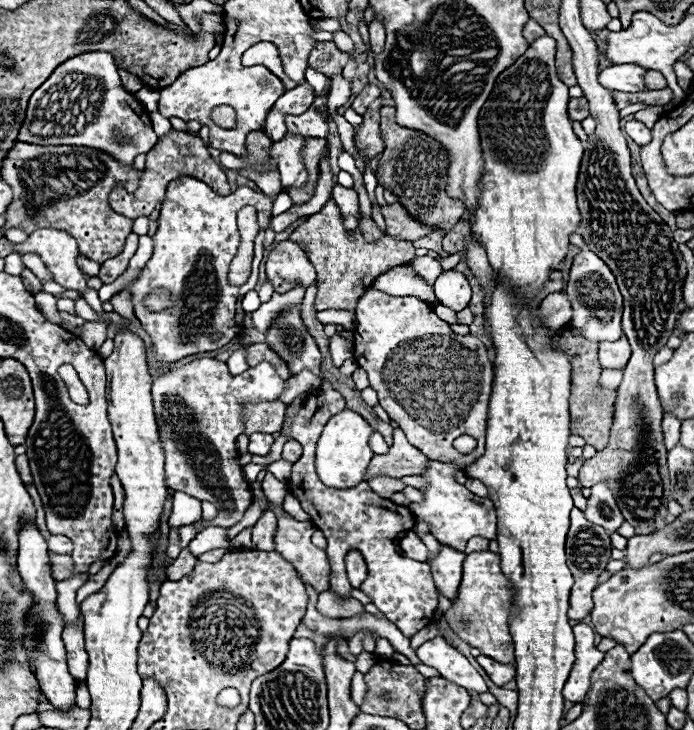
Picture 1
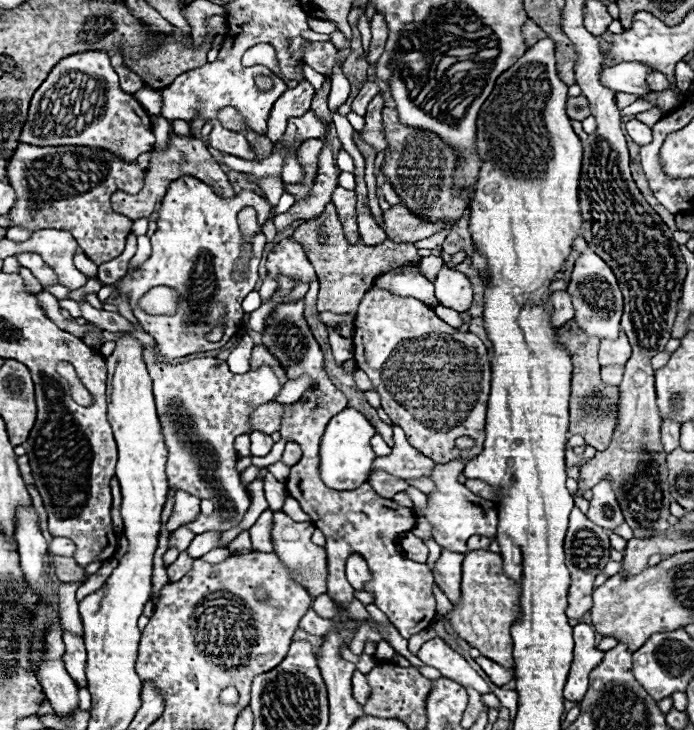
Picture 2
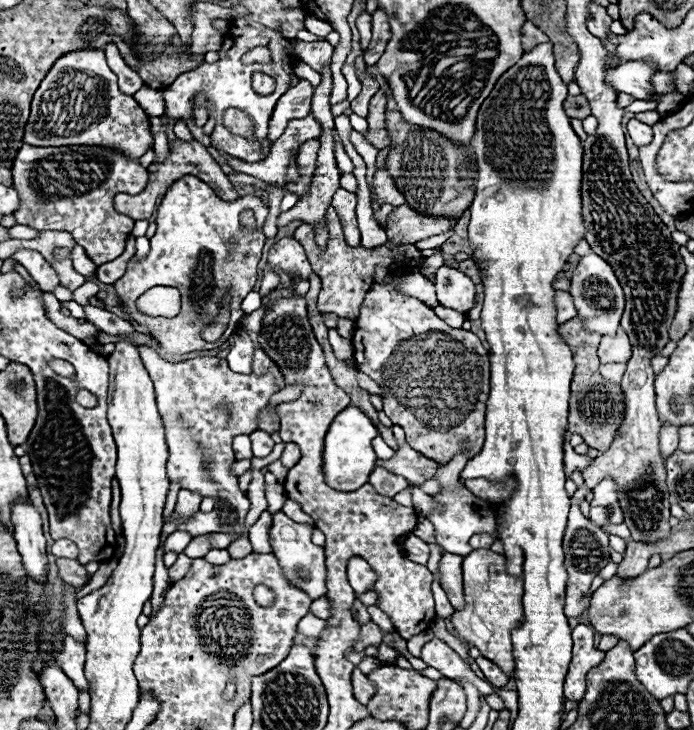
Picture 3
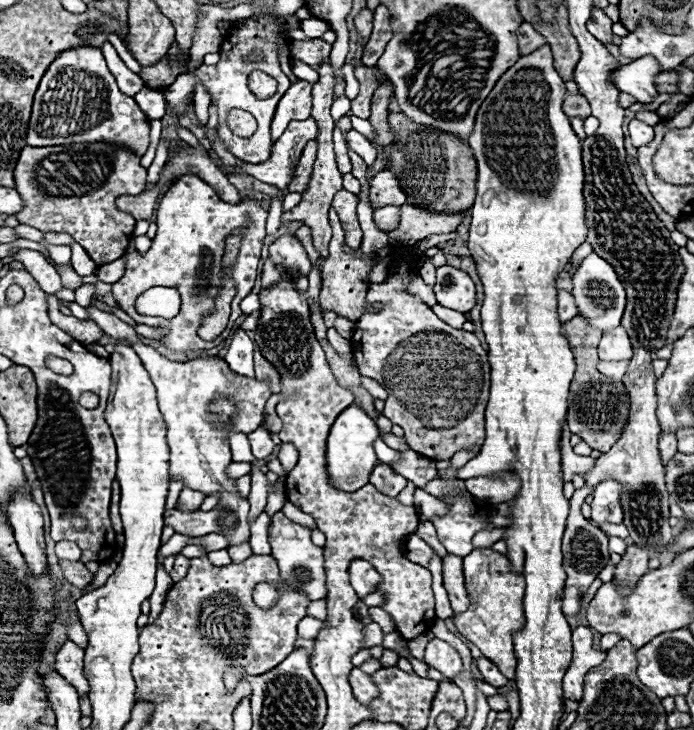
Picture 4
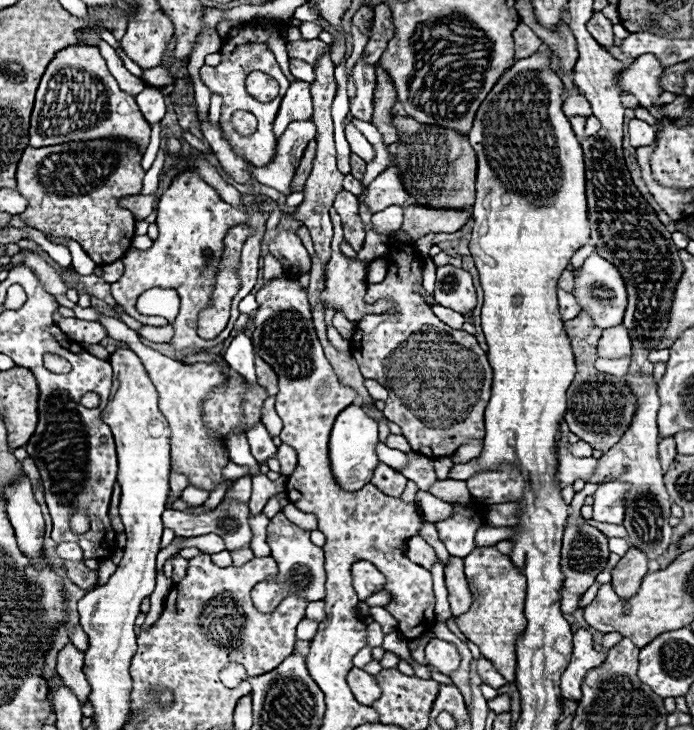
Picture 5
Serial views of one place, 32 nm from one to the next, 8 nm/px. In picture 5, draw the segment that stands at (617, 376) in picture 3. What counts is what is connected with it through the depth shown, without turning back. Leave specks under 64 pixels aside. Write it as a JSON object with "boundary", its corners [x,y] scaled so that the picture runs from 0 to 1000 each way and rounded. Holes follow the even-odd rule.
{"boundary":[[[862,490],[859,493],[859,504],[865,510],[882,512],[882,515],[902,515],[905,512],[905,501],[908,501],[908,490],[888,490],[888,493]]]}

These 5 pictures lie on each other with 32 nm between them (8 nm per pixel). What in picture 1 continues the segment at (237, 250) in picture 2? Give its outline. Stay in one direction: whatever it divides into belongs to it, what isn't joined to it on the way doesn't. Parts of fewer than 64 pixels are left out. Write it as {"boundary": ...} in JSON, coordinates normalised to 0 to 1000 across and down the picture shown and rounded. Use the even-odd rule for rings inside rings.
{"boundary":[[[262,241],[242,252],[242,263],[231,285],[228,315],[219,323],[222,348],[199,381],[179,392],[179,397],[190,403],[196,436],[219,460],[219,482],[231,499],[245,499],[285,482],[314,479],[349,452],[352,425],[346,422],[346,411],[354,405],[354,400],[366,397],[372,386],[372,362],[380,345],[382,314],[389,304],[389,290],[392,274],[380,263],[369,263],[354,255],[331,268],[314,268],[305,258],[277,241]],[[352,282],[366,282],[372,288],[375,323],[366,329],[366,356],[357,386],[349,392],[334,392],[329,386],[329,373],[346,334],[340,293]],[[228,392],[248,400],[251,422],[222,430],[205,419],[205,411]],[[305,455],[317,455],[320,463],[311,468],[303,466],[300,458]]]}

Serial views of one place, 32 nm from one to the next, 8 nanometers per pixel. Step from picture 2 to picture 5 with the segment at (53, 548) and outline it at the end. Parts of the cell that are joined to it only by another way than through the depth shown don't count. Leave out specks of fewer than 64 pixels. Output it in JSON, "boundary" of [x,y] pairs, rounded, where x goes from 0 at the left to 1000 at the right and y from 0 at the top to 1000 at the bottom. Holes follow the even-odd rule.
{"boundary":[[[89,742],[89,745],[84,745],[81,756],[84,756],[84,762],[92,764],[92,767],[104,767],[104,770],[121,767],[121,759],[118,759],[115,748],[107,745],[107,742]]]}

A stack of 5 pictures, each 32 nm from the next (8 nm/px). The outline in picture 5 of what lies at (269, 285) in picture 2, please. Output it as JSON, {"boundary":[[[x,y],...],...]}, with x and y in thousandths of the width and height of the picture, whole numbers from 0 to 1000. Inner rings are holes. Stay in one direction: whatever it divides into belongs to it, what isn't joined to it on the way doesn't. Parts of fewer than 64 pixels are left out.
{"boundary":[[[389,347],[380,352],[379,377],[380,385],[403,379],[409,374],[406,362]]]}

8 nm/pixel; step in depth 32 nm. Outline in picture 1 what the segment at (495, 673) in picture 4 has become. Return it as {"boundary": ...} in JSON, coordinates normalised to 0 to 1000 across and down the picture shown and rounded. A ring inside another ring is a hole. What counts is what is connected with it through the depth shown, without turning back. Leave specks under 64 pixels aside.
{"boundary":[[[695,896],[686,901],[686,907],[697,915],[697,921],[706,926],[706,932],[709,932],[715,940],[726,940],[729,934],[741,932],[741,921],[744,921],[741,910],[726,912],[726,910],[720,910],[720,907],[715,907],[715,904],[703,901],[703,899],[695,899]]]}

